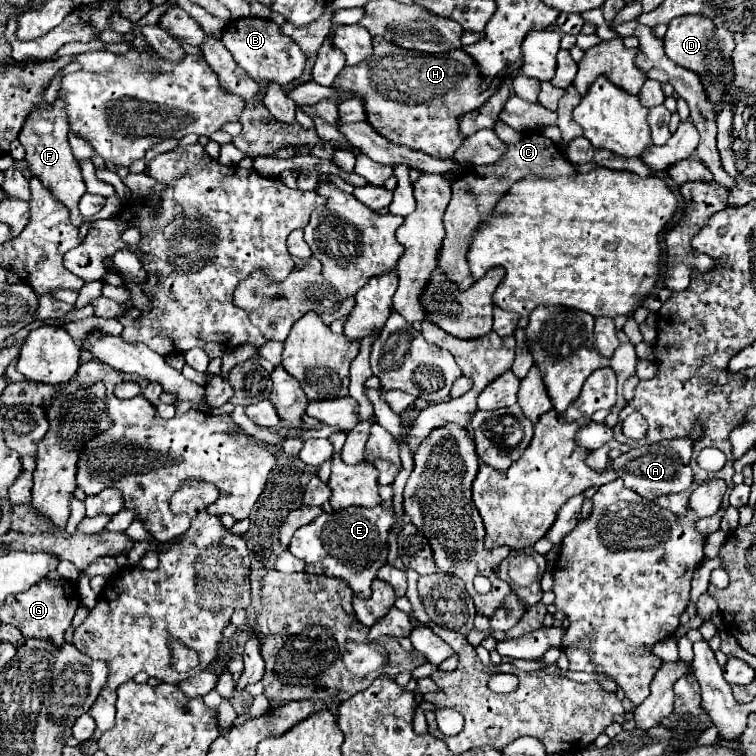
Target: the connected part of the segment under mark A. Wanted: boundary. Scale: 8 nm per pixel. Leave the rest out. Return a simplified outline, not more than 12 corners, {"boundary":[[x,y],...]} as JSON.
{"boundary":[[693,436],[633,448],[611,460],[643,498],[693,484]]}

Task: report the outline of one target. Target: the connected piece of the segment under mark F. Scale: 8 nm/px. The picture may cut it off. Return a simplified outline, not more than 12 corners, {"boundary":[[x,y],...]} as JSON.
{"boundary":[[63,100],[37,108],[19,142],[35,178],[79,228],[81,168],[67,142]]}

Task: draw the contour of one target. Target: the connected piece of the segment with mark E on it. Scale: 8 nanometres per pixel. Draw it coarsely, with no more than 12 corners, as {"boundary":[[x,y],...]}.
{"boundary":[[393,508],[323,512],[293,534],[307,574],[369,598]]}

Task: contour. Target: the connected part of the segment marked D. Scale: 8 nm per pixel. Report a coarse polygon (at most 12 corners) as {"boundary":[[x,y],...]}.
{"boundary":[[707,16],[669,22],[665,54],[713,100],[733,80],[733,34]]}

